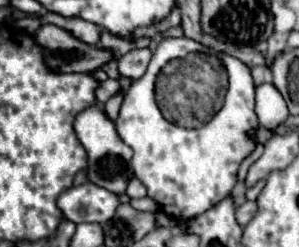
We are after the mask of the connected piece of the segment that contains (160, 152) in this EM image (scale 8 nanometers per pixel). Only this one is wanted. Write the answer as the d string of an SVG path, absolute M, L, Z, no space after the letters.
M166 38L158 44L142 78L134 80L124 96L120 116L116 120L118 136L124 144L134 150L132 168L136 178L146 186L148 196L158 202L160 210L174 220L190 220L218 202L224 200L236 186L238 166L246 156L252 154L258 130L258 118L254 112L254 82L248 66L232 56L228 56L228 94L222 110L208 124L196 130L184 130L172 126L160 110L156 110L156 100L152 98L152 86L160 68L172 58L182 58L188 52L202 50L198 42L190 38Z

